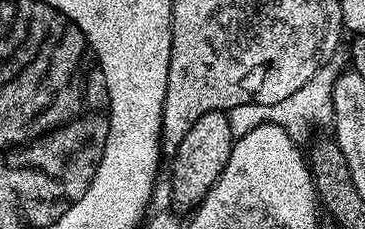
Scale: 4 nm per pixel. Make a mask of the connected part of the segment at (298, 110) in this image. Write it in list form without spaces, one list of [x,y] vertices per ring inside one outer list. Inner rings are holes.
[[[337,58],[330,60],[307,83],[299,86],[299,90],[295,90],[295,94],[291,94],[291,98],[283,98],[283,102],[275,102],[271,106],[244,104],[228,109],[227,115],[231,122],[233,137],[247,134],[247,130],[255,130],[255,126],[260,124],[278,124],[280,128],[287,130],[287,134],[292,140],[305,142],[318,130],[328,129],[333,123],[333,84],[343,71],[343,64],[341,65],[339,61],[340,59]]]

